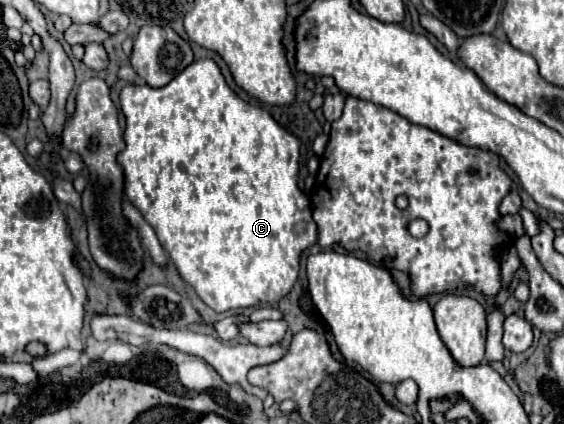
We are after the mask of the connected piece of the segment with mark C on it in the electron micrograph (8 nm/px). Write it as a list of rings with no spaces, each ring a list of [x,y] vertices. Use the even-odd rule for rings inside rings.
[[[198,59],[188,69],[184,69],[176,79],[172,79],[162,89],[152,89],[148,85],[126,85],[120,93],[120,107],[126,117],[124,143],[126,149],[118,153],[118,161],[124,167],[126,177],[126,195],[132,205],[144,215],[144,219],[156,231],[164,251],[176,265],[182,279],[196,291],[196,295],[216,313],[230,309],[248,309],[256,303],[278,303],[294,287],[300,269],[300,255],[318,241],[318,227],[312,221],[308,197],[298,189],[298,159],[300,159],[300,141],[290,135],[282,125],[278,125],[268,111],[262,107],[242,101],[224,81],[218,65],[212,59]]]

